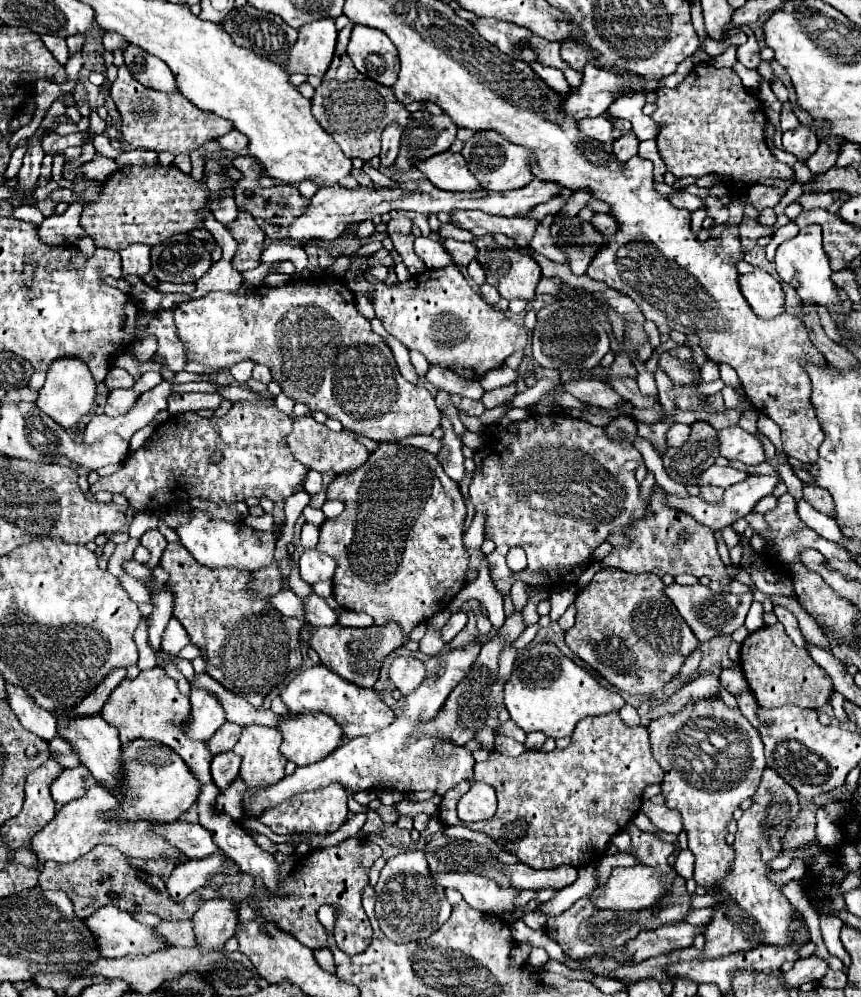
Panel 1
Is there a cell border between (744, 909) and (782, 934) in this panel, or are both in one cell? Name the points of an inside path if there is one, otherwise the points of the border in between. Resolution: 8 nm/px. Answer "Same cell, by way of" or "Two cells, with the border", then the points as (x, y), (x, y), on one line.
Same cell, by way of (764, 919)

